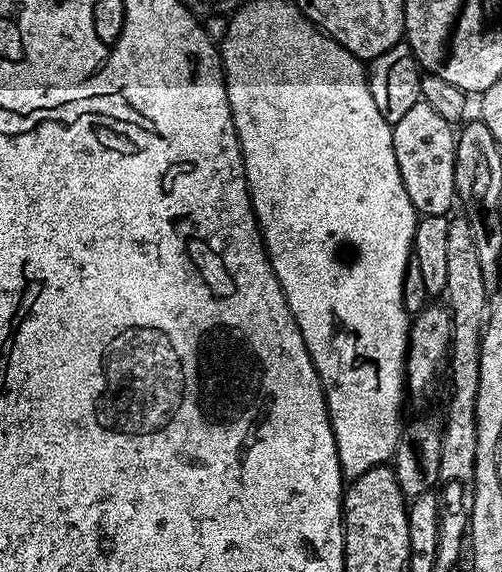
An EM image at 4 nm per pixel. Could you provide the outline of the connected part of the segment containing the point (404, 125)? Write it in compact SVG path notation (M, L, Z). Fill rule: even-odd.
M423 102L410 106L410 110L403 118L398 118L398 122L392 125L392 137L394 138L394 158L398 158L398 174L402 174L402 186L406 186L406 194L410 194L410 202L415 206L417 213L421 217L430 215L448 216L453 211L452 203L457 203L458 193L456 190L456 138L457 129L446 118L441 118L438 113Z

